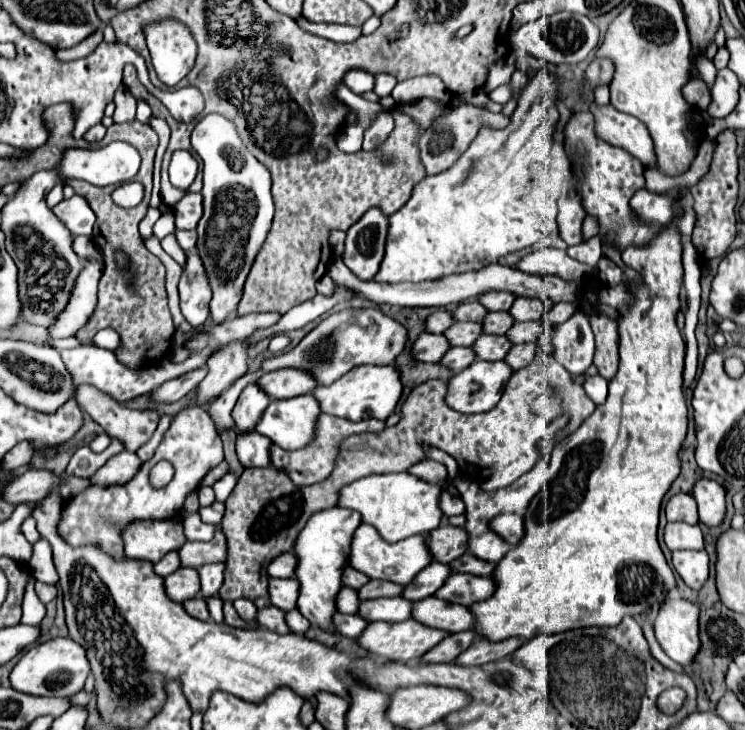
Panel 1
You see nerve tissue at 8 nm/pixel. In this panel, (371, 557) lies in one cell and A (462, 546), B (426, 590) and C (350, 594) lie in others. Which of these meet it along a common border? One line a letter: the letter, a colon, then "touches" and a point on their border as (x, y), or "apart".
A: touches (429, 547)
B: touches (419, 573)
C: apart

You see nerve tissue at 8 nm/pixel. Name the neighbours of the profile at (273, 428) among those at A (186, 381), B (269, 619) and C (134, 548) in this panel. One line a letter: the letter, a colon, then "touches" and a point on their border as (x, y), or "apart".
A: apart
B: apart
C: apart

